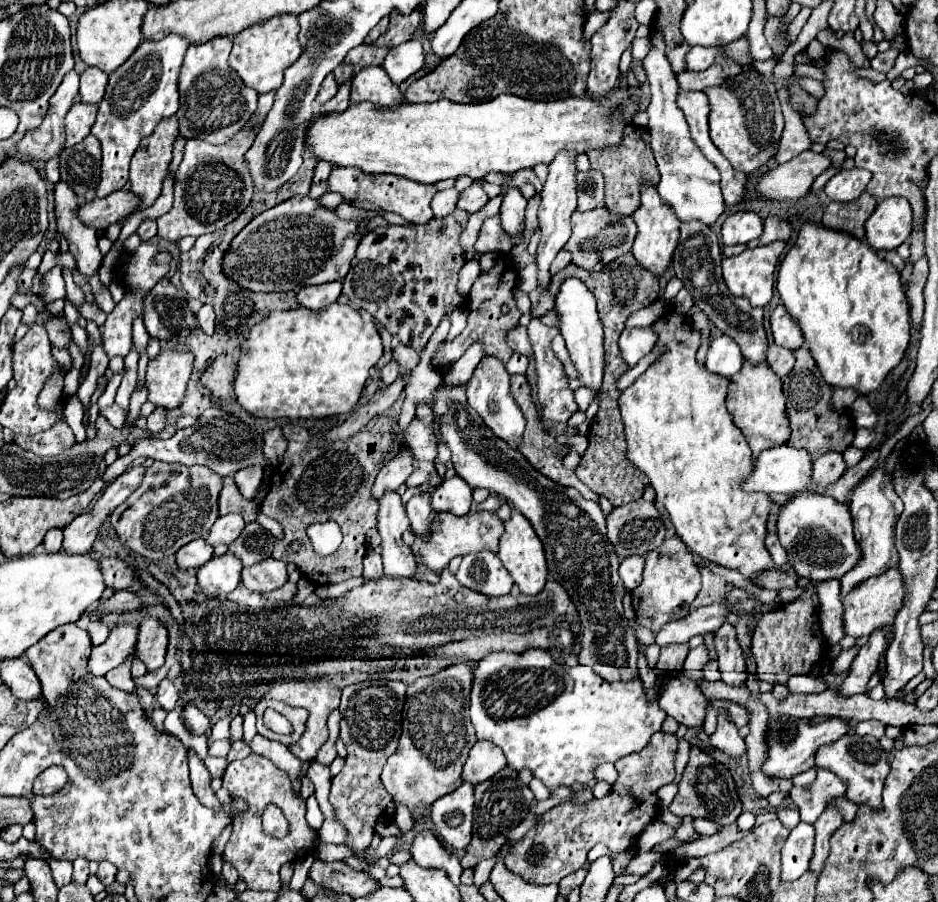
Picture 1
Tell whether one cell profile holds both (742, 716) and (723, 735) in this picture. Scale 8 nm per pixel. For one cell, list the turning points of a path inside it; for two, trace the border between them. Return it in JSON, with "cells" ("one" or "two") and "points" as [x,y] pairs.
{"cells":"two","points":[[725,707],[727,711],[730,713],[733,723],[739,729]]}

